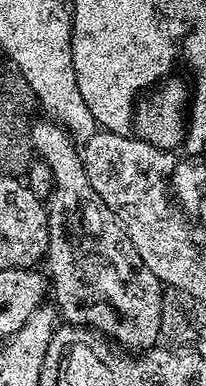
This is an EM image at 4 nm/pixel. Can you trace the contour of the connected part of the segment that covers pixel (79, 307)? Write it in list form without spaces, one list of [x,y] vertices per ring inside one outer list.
[[[51,119],[33,120],[31,123],[32,147],[35,156],[48,164],[52,172],[52,193],[46,199],[48,211],[48,251],[46,254],[47,276],[50,278],[50,293],[59,316],[69,326],[97,329],[112,341],[117,341],[124,351],[147,351],[161,340],[162,295],[165,286],[156,278],[154,271],[142,263],[142,255],[130,243],[119,219],[102,203],[98,191],[90,187],[86,179],[81,150],[74,144],[71,135]]]

